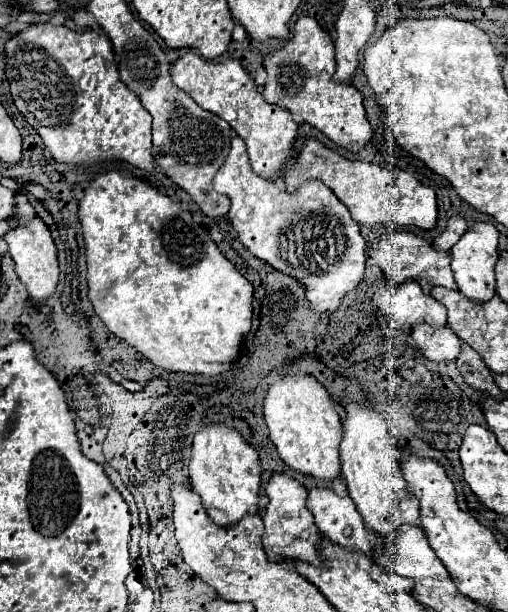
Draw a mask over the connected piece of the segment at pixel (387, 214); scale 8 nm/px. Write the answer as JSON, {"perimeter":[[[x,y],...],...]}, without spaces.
{"perimeter":[[[308,139],[302,147],[302,153],[294,159],[290,169],[284,171],[286,189],[294,193],[304,181],[318,179],[326,187],[334,191],[334,195],[348,207],[352,219],[358,225],[384,225],[387,231],[403,228],[409,225],[420,229],[436,227],[436,193],[432,187],[422,185],[414,175],[402,169],[384,169],[380,165],[370,165],[364,161],[348,161],[340,157],[336,151],[324,147],[316,139]]]}

